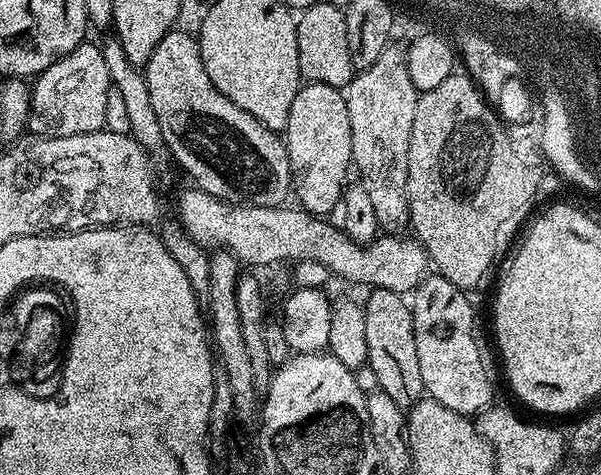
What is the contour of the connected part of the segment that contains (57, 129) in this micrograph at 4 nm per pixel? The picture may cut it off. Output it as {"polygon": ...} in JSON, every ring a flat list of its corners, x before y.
{"polygon":[[82,43,54,61,34,80,30,92,28,132,36,137,59,138,94,133,105,128,107,91,111,88,107,62,100,44]]}

